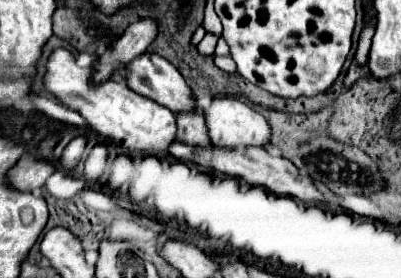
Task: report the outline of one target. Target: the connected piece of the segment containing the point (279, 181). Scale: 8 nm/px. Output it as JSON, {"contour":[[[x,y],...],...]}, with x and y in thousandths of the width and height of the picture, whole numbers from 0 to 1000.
{"contour":[[[436,511],[426,525],[426,554],[441,568],[441,576],[466,576],[476,568],[486,590],[501,590],[501,597],[526,597],[531,612],[541,619],[556,619],[566,633],[581,633],[581,640],[596,640],[626,669],[651,669],[661,676],[666,691],[676,698],[691,698],[691,705],[721,705],[721,712],[736,712],[736,719],[751,719],[751,727],[771,727],[771,734],[796,734],[805,727],[781,647],[766,633],[766,626],[746,626],[741,597],[731,597],[731,583],[711,576],[706,561],[676,561],[671,547],[651,540],[651,532],[611,532],[611,540],[561,540],[561,532],[546,532],[546,525],[526,525],[526,532],[491,532],[486,547],[486,525],[461,525],[451,511]]]}

